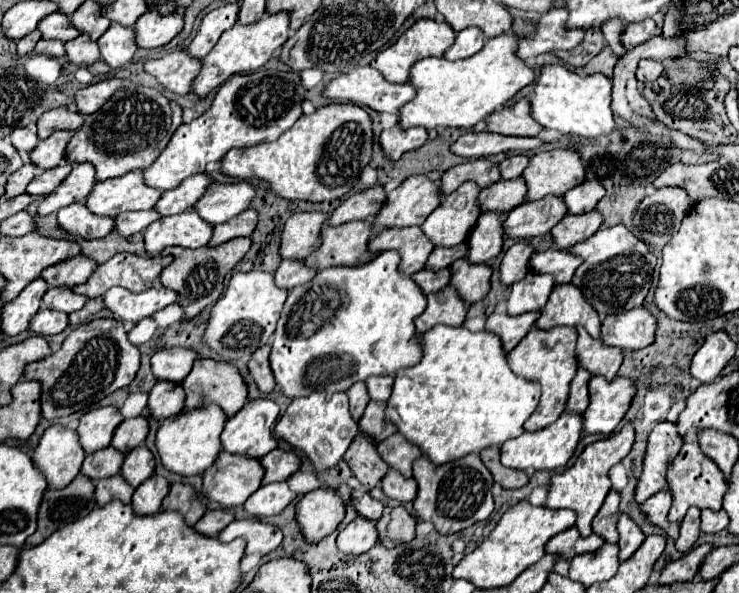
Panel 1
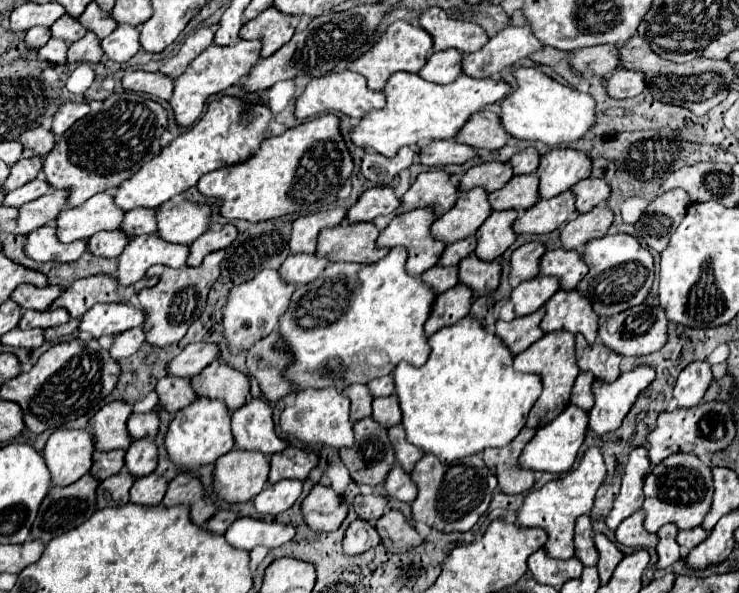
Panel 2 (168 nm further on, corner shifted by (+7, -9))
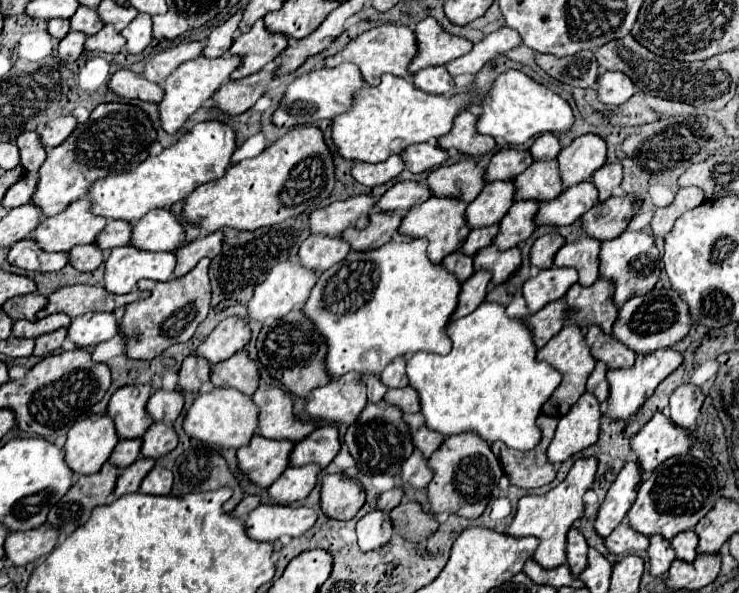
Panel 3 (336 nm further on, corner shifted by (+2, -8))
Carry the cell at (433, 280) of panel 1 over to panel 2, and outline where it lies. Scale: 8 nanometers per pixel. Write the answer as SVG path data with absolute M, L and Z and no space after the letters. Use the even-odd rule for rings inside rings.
M435 265L429 271L425 271L421 275L421 279L427 287L431 287L435 291L435 295L439 295L439 293L445 293L447 289L451 289L457 283L457 273L459 273L457 267L439 267L439 265Z

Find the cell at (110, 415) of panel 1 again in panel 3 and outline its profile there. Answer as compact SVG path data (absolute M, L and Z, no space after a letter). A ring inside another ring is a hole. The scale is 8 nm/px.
M150 384L124 386L110 398L108 414L116 424L120 438L142 438L154 422L146 412L146 402L152 396Z

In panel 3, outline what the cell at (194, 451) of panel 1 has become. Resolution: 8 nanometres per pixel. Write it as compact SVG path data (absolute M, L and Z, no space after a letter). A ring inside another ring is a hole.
M214 388L212 392L200 392L194 404L188 408L184 418L184 430L188 436L210 442L218 448L240 448L252 440L256 434L258 408L252 396L242 394L236 388Z

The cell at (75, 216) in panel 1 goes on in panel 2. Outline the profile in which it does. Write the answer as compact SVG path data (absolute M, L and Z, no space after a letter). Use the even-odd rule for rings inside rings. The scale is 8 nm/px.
M55 225L41 227L27 235L25 253L35 261L75 261L87 251L87 241L73 241L63 245L55 237Z

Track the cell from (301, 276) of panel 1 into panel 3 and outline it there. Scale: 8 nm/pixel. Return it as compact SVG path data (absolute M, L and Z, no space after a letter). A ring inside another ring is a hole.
M310 234L300 246L300 262L306 268L324 272L342 262L350 252L350 244L340 236L314 236Z

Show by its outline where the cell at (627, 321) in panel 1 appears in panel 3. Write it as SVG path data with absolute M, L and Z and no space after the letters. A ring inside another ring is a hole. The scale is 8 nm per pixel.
M656 286L644 296L634 296L632 300L624 302L620 308L620 316L612 328L612 334L632 348L636 354L650 354L658 348L674 346L682 340L692 326L692 318L688 316L688 304L680 300L680 294L674 288Z

